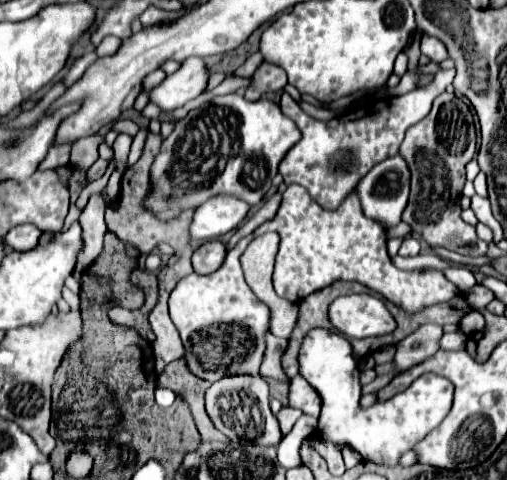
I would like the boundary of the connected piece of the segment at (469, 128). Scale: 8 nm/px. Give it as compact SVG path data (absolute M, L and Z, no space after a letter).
M451 92L437 96L431 112L407 130L399 154L411 170L411 194L403 222L419 232L429 246L443 246L465 256L483 256L487 242L475 236L475 226L463 222L459 204L465 184L465 164L477 156L475 124L469 106Z

